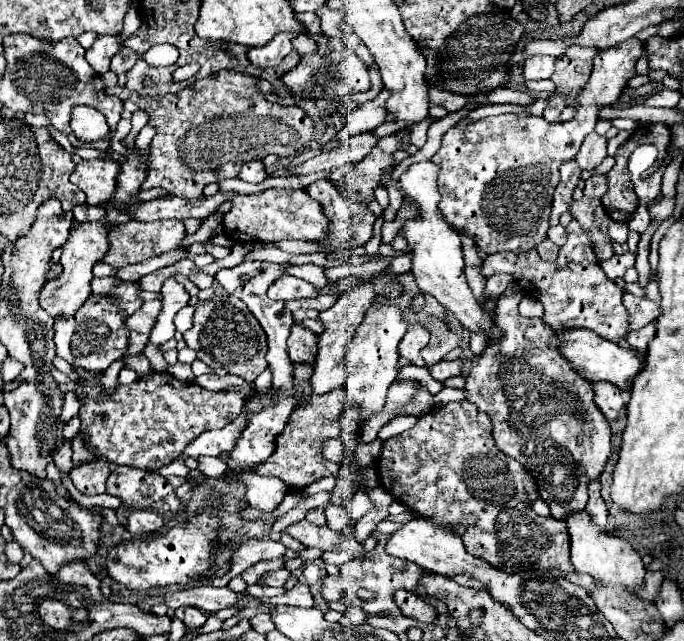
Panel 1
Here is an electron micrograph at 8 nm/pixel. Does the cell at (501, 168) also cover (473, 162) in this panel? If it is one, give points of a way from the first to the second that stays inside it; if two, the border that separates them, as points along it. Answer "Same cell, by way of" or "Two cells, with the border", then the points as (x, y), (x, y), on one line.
Same cell, by way of (496, 151)

